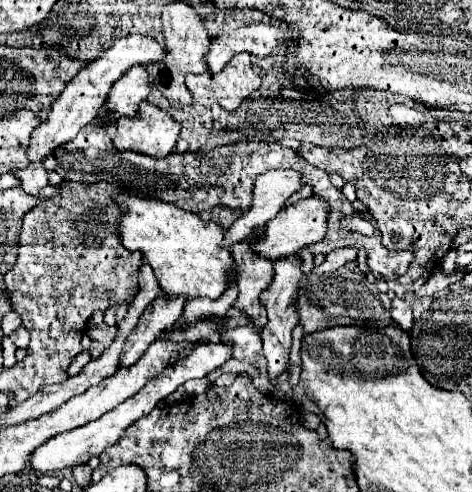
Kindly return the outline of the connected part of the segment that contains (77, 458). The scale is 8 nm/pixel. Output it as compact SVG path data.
M205 342L205 344L197 344L191 354L183 356L181 360L177 360L175 364L167 366L159 376L155 376L155 380L149 380L135 396L127 398L123 404L119 404L117 408L109 410L105 416L101 416L99 420L87 422L71 432L63 432L59 436L53 436L51 440L47 440L47 444L43 444L41 448L35 450L35 454L31 456L31 470L35 470L37 474L47 474L47 472L55 472L55 470L63 470L63 468L75 468L79 464L87 464L89 458L99 456L105 448L109 448L111 444L115 444L119 440L119 436L123 434L123 430L127 426L131 426L135 420L139 420L141 416L149 414L155 404L163 398L167 398L171 392L175 392L177 386L185 384L189 378L203 378L207 376L211 370L219 368L223 362L227 362L233 352L231 352L231 344L225 342Z

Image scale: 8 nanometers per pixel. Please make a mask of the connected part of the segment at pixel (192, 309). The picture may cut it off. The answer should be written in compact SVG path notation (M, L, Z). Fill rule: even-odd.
M227 288L227 292L219 300L207 300L207 298L187 300L185 312L183 312L179 324L183 324L183 320L199 320L199 318L207 318L207 316L225 316L225 312L233 306L233 302L235 302L235 288Z

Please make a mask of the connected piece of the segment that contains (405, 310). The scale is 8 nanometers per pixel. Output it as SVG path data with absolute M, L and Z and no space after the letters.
M393 298L391 302L391 314L393 314L393 320L405 330L409 332L411 326L413 326L413 314L411 314L411 306L401 300L401 298Z

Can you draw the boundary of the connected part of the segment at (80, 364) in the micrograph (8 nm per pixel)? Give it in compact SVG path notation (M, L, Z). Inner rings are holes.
M87 350L82 351L70 364L67 369L69 377L73 377L80 373L82 368L91 360L91 356Z

